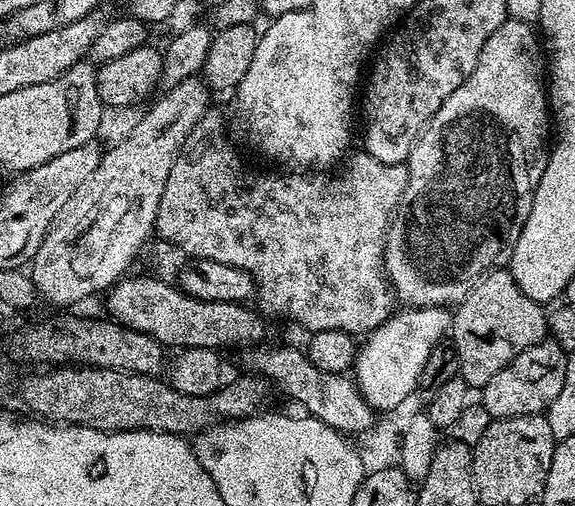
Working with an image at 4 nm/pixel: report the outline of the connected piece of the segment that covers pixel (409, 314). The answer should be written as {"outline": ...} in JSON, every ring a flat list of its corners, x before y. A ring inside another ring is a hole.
{"outline":[[419,306,405,308,394,313,379,328,375,328,364,339,365,342,356,347,356,358,351,367,352,377,355,379,359,392,367,400,367,404,374,411,393,410,401,406,409,397,414,397,417,381,423,372,423,364,427,364,427,356,436,348,438,342,446,337,451,326,451,314,444,306]]}

